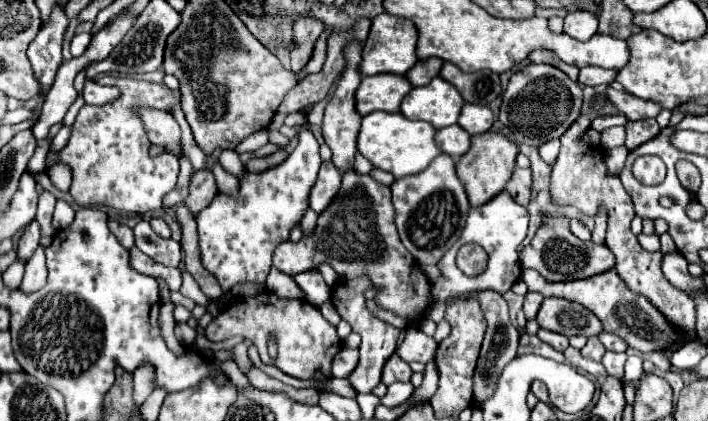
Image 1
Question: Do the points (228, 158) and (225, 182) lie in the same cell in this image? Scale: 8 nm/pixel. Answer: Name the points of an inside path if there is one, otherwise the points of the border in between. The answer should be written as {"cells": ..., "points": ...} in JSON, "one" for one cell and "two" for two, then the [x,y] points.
{"cells":"two","points":[[218,161],[219,164],[227,172],[229,172],[229,174],[236,176],[240,181]]}

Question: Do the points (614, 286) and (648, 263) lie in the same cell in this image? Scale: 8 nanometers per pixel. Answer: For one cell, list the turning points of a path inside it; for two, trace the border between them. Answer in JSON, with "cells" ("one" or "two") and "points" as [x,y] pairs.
{"cells":"two","points":[[615,268],[631,292],[644,296],[651,304],[655,305],[655,308],[659,309],[665,320],[668,320],[669,324],[677,331],[678,340]]}

